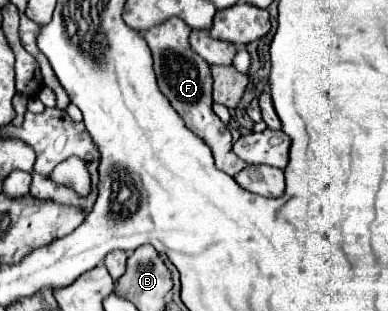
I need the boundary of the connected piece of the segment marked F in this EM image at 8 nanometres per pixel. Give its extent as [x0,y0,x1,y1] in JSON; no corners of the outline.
[143,17,245,175]

